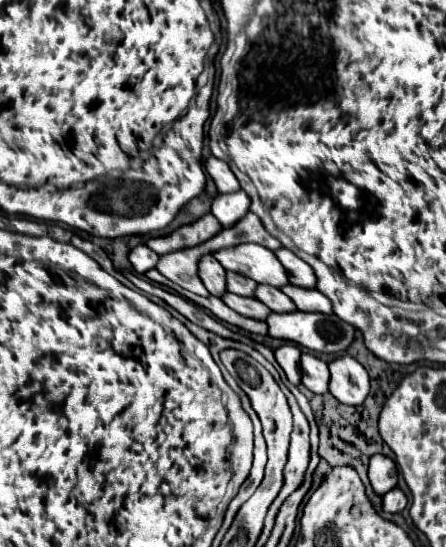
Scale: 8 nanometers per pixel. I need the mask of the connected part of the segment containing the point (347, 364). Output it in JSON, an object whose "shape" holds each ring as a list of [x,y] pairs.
{"shape":[[[353,356],[329,362],[329,392],[347,406],[359,406],[369,394],[369,374]]]}

